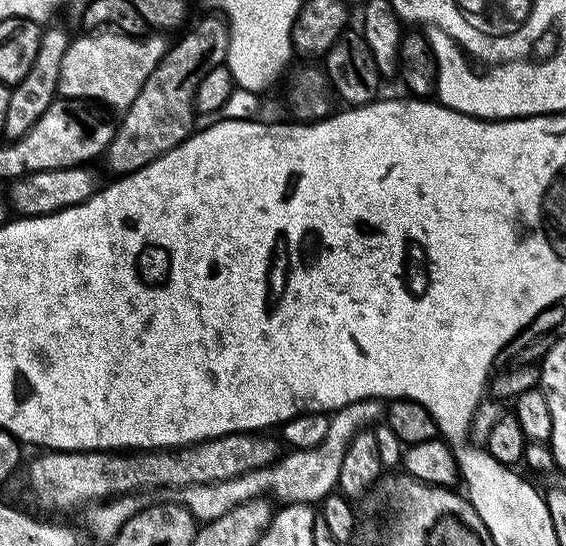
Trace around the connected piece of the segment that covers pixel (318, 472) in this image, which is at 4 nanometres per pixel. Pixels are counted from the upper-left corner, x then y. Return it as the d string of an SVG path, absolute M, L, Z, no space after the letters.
M380 399L356 400L345 408L332 413L329 429L321 444L312 448L302 448L282 455L273 464L254 472L243 474L234 480L224 480L214 484L196 484L182 488L179 492L179 503L197 519L198 522L211 521L227 514L233 507L257 497L269 497L282 505L307 504L320 505L327 496L334 495L339 478L339 469L343 467L343 454L355 438L355 434L370 426L376 425L386 415L386 405Z

